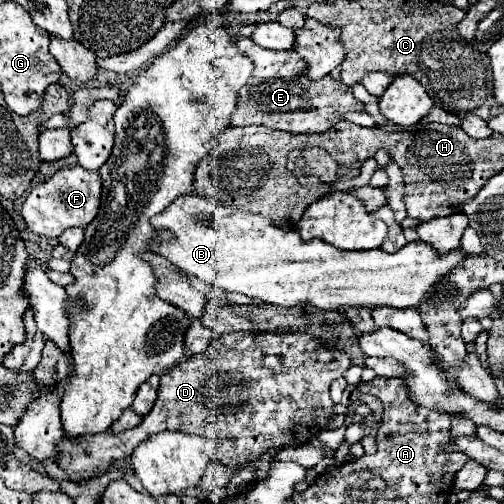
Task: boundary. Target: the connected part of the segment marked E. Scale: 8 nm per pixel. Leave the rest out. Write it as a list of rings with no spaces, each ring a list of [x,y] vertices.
[[[238,38],[236,42],[246,56],[254,62],[254,72],[238,94],[238,108],[230,116],[230,126],[266,126],[270,130],[284,130],[290,134],[326,132],[332,124],[342,120],[346,112],[362,112],[364,106],[352,96],[350,88],[342,80],[324,76],[310,80],[304,70],[304,60],[296,52],[268,50],[254,44],[250,38]]]

